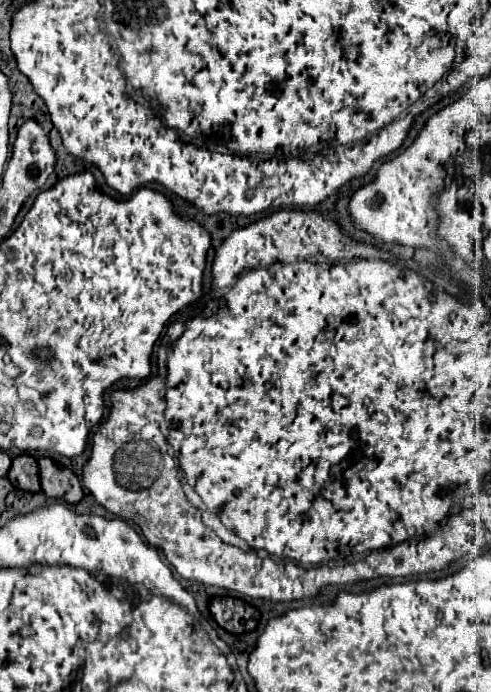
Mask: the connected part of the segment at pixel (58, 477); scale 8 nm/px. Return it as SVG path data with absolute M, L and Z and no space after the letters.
M40 458L38 464L40 464L42 492L48 498L64 500L68 504L78 504L82 500L84 492L82 492L80 480L70 468L64 468L52 458Z

